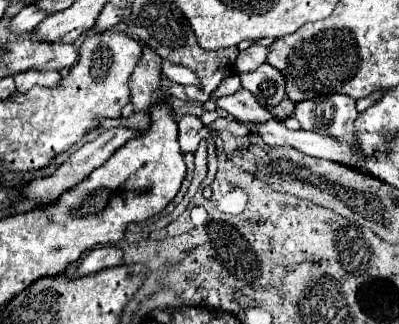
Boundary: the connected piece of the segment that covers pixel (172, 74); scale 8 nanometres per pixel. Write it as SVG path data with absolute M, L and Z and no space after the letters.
M162 60L162 74L172 82L182 85L201 86L200 79L188 68Z

